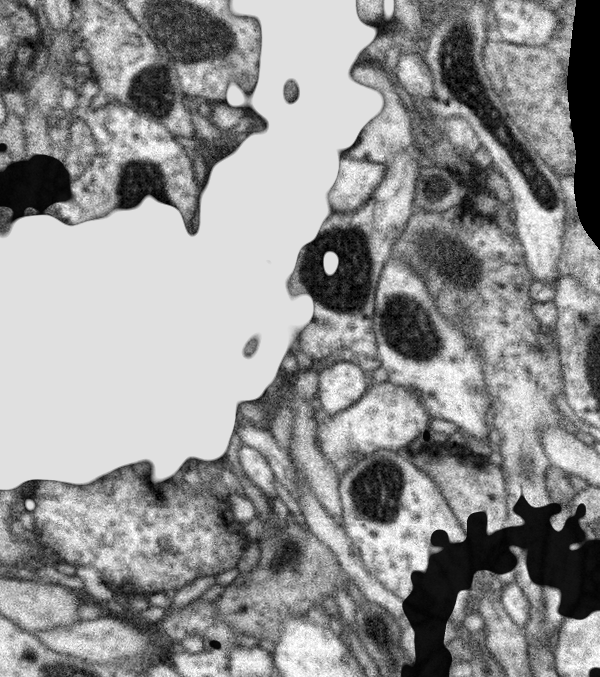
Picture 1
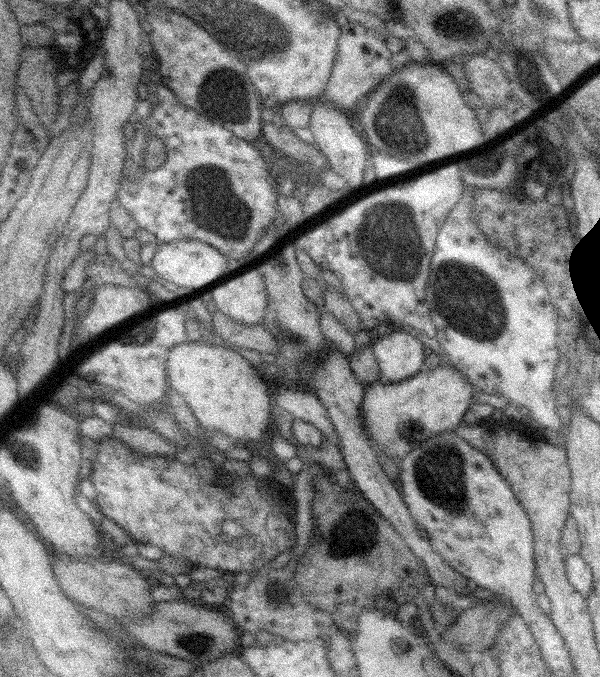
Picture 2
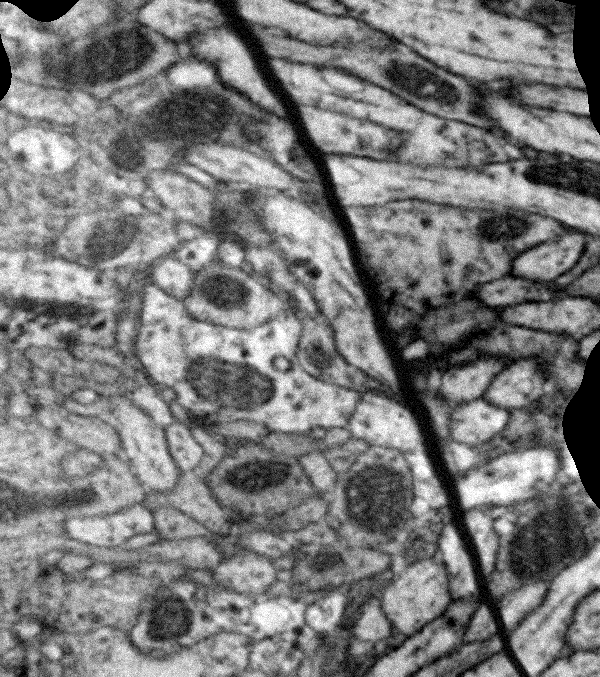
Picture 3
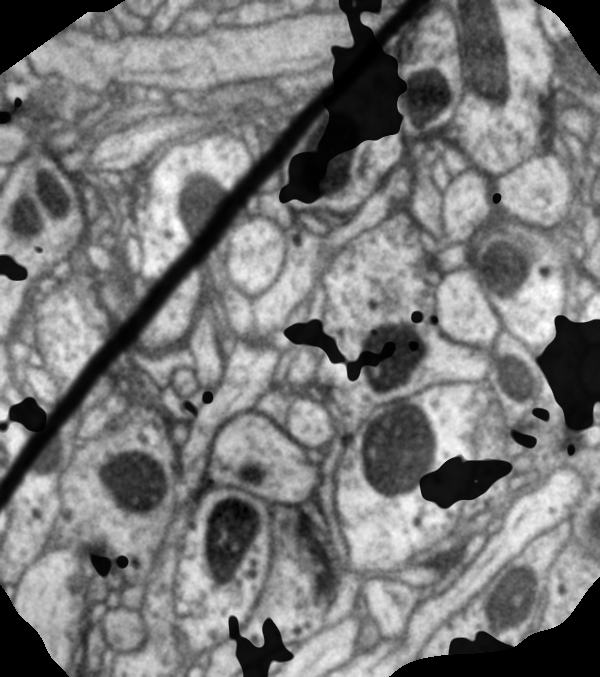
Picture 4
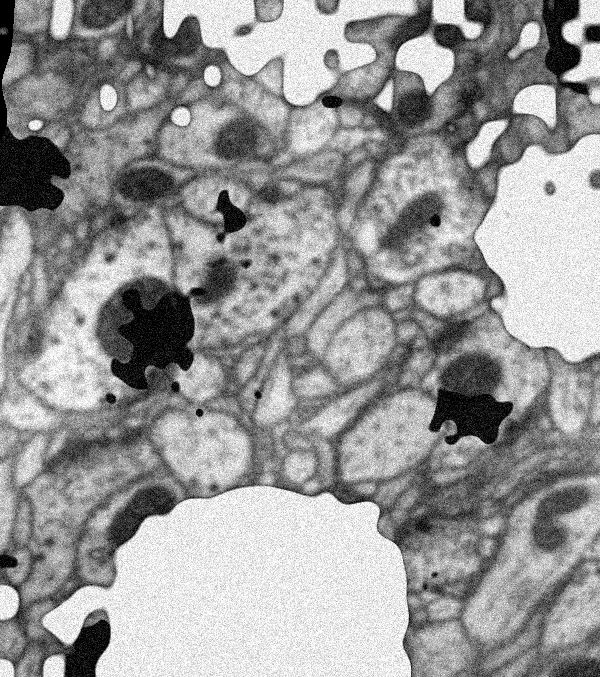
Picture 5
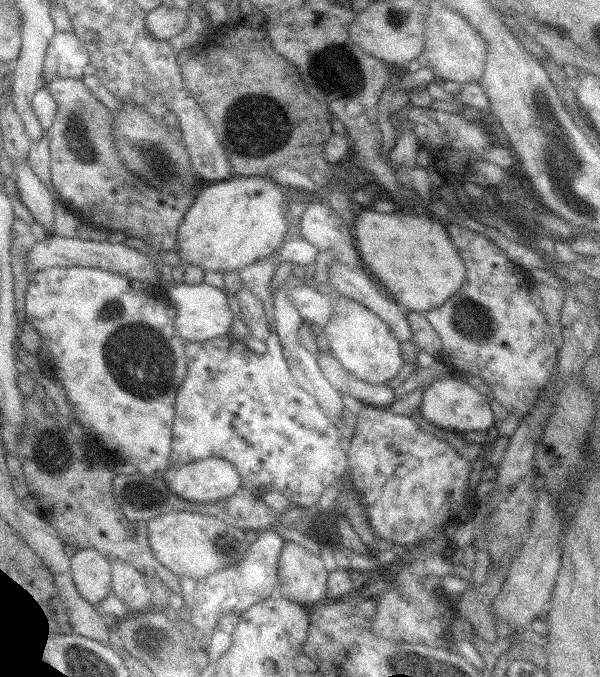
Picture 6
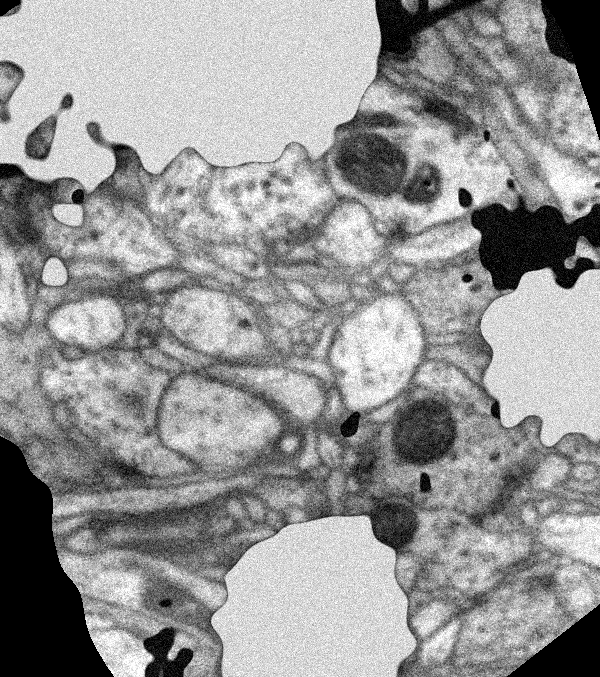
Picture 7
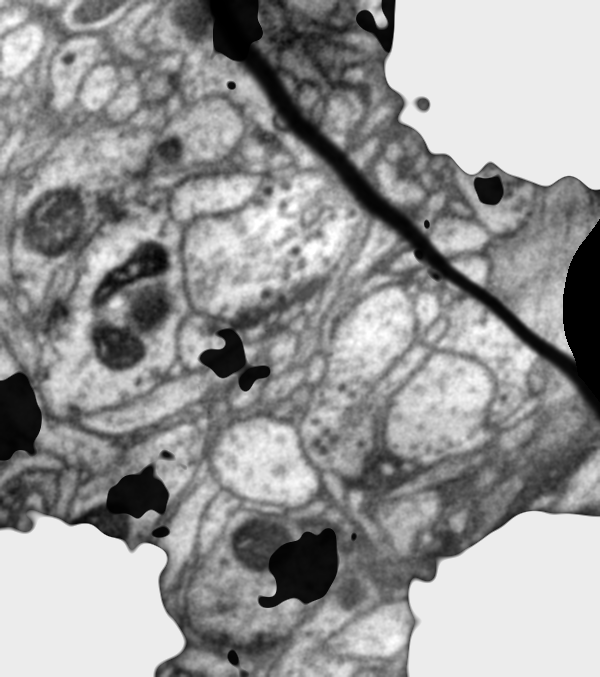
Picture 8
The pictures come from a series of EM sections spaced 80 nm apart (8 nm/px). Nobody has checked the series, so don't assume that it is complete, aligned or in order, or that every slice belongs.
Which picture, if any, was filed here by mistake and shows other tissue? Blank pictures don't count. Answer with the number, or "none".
3

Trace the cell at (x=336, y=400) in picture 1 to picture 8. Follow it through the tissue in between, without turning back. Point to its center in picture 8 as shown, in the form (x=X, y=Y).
(x=201, y=341)

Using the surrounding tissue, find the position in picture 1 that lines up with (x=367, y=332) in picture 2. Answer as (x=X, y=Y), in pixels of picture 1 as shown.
(x=311, y=360)

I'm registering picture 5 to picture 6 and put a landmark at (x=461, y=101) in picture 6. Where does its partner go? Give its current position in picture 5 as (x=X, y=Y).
(x=437, y=601)

